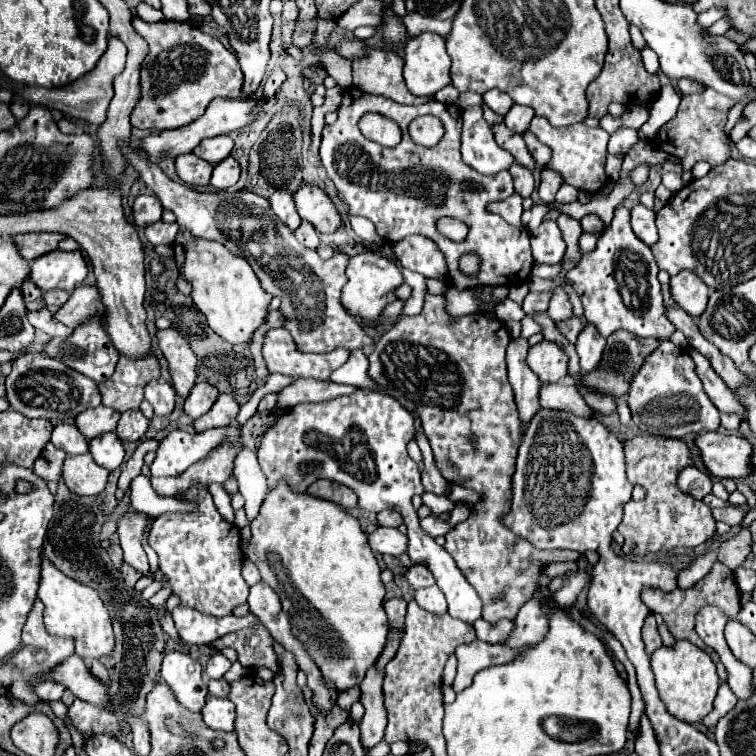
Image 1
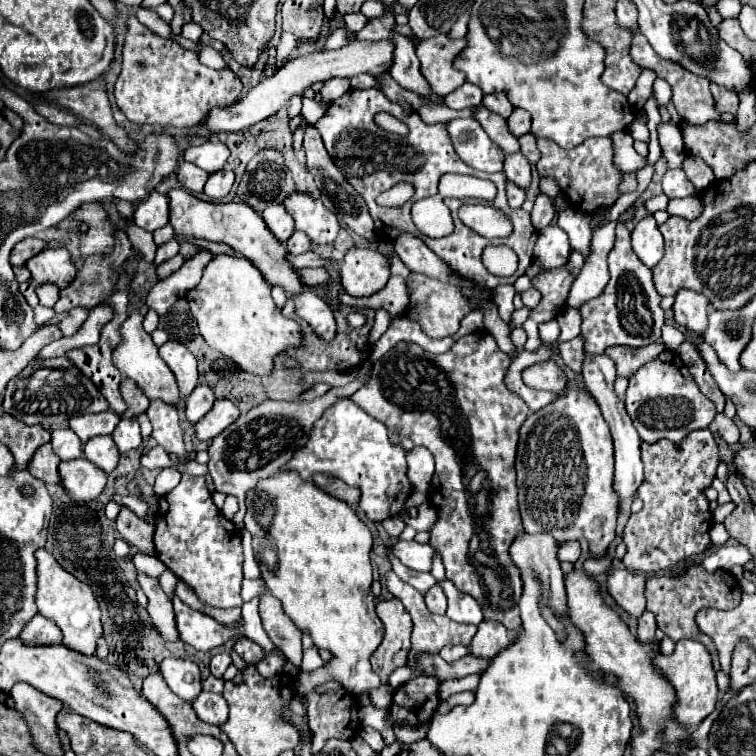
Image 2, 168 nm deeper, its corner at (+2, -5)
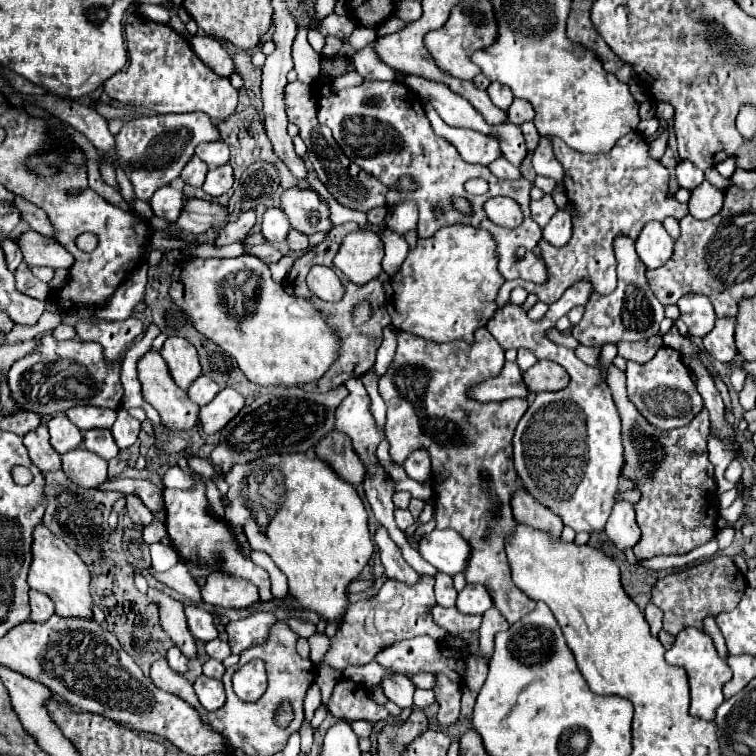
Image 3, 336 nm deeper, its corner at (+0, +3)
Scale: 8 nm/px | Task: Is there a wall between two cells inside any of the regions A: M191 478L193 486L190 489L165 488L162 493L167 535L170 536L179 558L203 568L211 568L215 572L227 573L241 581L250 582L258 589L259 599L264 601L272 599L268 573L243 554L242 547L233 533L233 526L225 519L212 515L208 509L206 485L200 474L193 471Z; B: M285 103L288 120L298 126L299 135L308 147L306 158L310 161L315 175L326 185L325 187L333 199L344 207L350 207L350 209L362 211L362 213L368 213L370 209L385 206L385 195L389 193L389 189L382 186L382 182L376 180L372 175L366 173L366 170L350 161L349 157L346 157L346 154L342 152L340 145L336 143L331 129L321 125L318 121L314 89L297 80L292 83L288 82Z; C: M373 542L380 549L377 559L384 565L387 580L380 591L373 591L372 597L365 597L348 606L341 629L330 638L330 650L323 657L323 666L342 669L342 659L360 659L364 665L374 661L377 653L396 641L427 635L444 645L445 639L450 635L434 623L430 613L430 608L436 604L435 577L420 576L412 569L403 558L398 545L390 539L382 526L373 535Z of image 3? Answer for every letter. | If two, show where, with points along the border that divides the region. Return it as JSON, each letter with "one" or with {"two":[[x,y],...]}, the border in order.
{"A":"one","B":"one","C":{"two":[[420,576],[414,584],[404,584],[392,578],[387,579]]}}

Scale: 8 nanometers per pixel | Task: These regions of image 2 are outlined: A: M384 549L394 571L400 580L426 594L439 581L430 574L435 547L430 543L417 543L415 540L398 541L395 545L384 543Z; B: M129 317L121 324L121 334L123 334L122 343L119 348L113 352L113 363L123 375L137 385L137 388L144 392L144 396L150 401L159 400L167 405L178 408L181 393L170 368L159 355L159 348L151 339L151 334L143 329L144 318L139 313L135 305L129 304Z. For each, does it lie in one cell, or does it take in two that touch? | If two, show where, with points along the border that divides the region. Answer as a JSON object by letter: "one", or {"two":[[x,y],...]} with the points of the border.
{"A":{"two":[[390,545],[389,549],[402,563],[417,571],[429,572]]},"B":"one"}

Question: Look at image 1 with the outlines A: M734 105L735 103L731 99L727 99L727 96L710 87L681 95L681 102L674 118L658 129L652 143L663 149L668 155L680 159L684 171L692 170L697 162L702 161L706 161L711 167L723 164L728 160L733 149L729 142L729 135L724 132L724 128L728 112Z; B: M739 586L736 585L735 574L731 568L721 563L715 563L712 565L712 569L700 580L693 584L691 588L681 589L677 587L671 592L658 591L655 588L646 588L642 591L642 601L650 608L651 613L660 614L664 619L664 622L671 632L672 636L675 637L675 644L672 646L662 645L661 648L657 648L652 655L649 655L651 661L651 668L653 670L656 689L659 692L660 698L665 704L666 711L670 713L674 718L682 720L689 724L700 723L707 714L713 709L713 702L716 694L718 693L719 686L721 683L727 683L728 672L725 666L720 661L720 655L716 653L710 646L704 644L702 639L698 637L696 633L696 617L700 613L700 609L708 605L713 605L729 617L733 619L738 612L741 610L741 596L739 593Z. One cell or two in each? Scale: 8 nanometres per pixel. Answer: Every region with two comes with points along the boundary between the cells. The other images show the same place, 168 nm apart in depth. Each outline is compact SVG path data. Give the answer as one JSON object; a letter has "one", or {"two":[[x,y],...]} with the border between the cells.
{"A":"one","B":{"two":[[677,641],[685,639],[702,649],[711,658],[721,682]]}}

